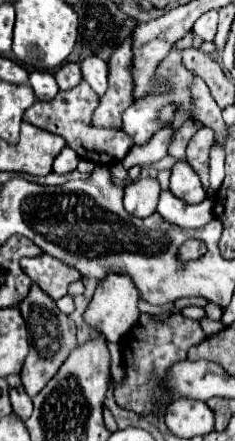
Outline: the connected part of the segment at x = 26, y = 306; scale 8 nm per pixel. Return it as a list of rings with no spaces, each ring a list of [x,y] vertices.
[[[35,285],[31,287],[27,299],[23,299],[23,303],[19,305],[19,311],[27,323],[27,331],[29,331],[29,339],[31,339],[31,351],[23,363],[21,381],[23,381],[25,391],[31,397],[35,397],[49,383],[49,379],[59,371],[59,367],[63,365],[63,361],[67,359],[71,349],[75,349],[77,327],[65,313],[59,311],[55,301],[49,299],[47,295],[43,295],[43,291],[39,291],[39,287],[35,287]]]

